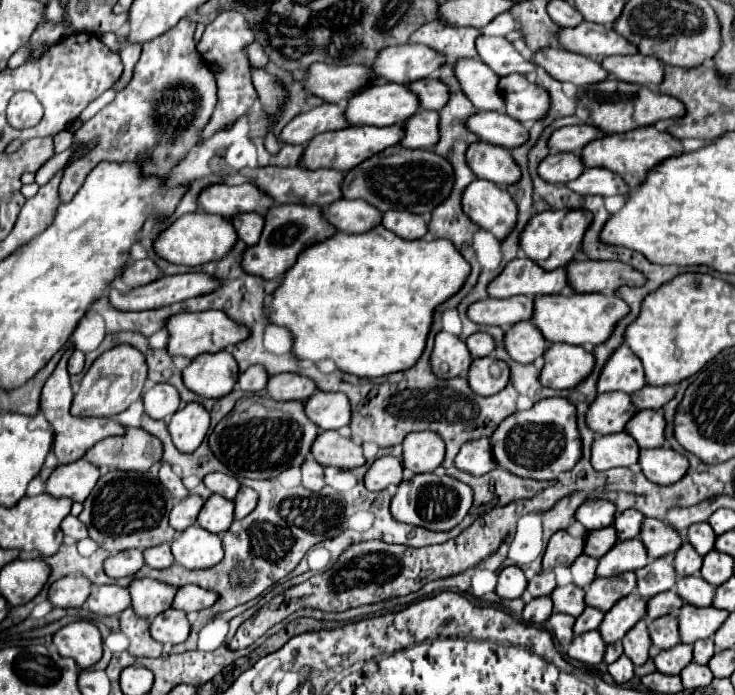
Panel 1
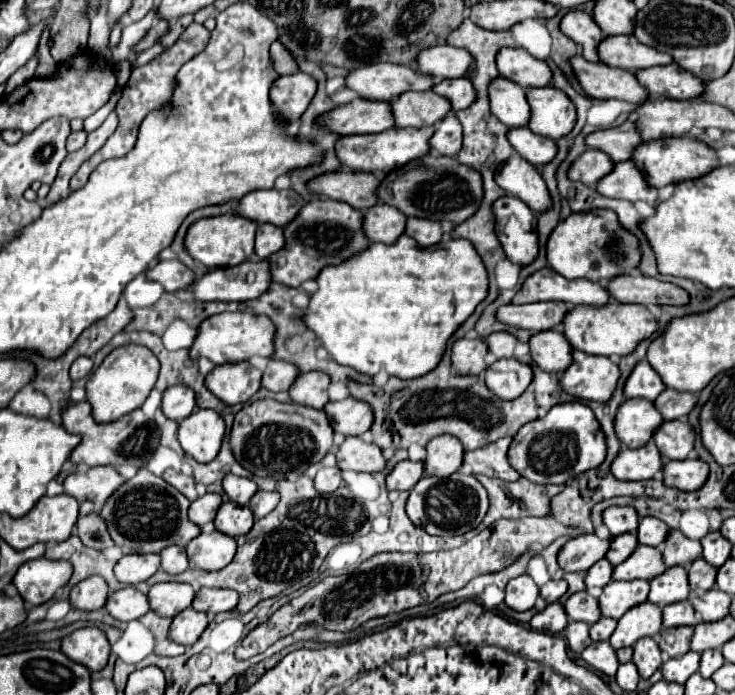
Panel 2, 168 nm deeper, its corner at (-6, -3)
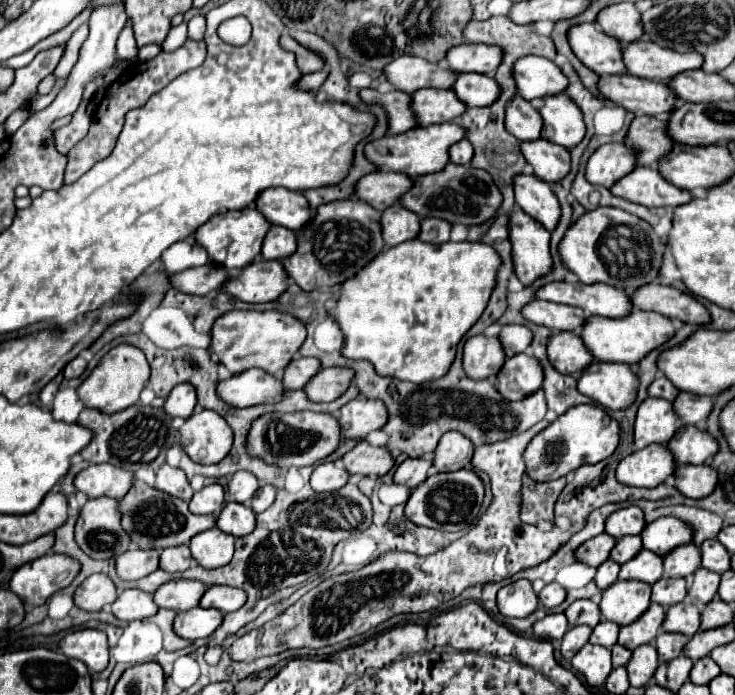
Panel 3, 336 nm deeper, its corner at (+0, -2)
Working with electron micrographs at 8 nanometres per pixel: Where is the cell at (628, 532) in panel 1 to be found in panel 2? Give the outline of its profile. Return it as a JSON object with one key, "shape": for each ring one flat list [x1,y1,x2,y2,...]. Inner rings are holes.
{"shape":[[642,517,640,519,640,525,638,525,638,541,644,543,644,545,650,545,650,547,658,547,666,533,670,531,670,527,656,519,656,517]]}

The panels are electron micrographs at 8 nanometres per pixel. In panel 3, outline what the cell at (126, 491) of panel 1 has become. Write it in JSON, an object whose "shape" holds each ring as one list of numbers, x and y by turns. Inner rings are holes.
{"shape":[[134,480,134,486,130,488,130,492,120,500,120,512,122,512,124,530,128,530,132,536,132,542,144,550,150,550,150,548,162,550,168,546,186,544,198,532,204,532,204,530,216,526,214,514,196,516,188,510,188,504,184,500,176,500,156,488,146,486,140,480]]}

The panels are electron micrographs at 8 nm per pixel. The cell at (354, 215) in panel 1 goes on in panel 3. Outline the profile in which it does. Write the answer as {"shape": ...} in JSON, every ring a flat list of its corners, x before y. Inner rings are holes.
{"shape":[[394,204,382,212,382,236,386,246,396,246,406,240,414,240,420,232,420,218,408,212,404,206]]}

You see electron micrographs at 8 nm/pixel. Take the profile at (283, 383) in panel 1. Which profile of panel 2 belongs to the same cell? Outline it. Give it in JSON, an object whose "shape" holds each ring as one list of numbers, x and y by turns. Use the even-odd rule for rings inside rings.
{"shape":[[308,371,308,373,300,373,296,377,296,381,290,385,288,393,290,393,290,399,298,405,322,409,328,403,328,391,326,391,328,383,330,383,330,377,326,373]]}

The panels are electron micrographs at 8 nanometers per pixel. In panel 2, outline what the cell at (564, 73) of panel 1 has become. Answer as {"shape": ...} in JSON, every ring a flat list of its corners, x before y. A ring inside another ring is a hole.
{"shape":[[584,57,570,59,572,71,584,93,594,99,622,99,630,105,640,105,646,101,646,89,636,81,632,71,614,69,604,63,590,63]]}

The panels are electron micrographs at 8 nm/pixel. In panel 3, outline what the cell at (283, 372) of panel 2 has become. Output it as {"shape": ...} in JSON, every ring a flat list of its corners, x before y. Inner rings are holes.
{"shape":[[296,358,284,370,284,376,282,376,284,386,288,390,304,388,320,372,320,368,322,368,322,364,318,358]]}

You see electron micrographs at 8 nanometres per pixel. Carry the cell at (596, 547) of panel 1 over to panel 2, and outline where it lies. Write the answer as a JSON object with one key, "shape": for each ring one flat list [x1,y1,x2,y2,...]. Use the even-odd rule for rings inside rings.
{"shape":[[622,533,618,537,612,537,610,539,610,549,606,553,606,559,612,563,612,565,618,565,622,563,622,559,626,559,632,549,638,545,638,539,636,539,636,533]]}

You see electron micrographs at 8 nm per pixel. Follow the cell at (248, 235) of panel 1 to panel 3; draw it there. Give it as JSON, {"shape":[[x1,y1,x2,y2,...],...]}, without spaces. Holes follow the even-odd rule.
{"shape":[[272,226,268,238,264,238,262,256,266,260,282,260,296,252,296,232,284,226]]}

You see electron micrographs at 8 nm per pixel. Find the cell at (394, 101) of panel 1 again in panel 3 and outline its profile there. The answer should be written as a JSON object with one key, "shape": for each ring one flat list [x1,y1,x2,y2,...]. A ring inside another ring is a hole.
{"shape":[[424,88,412,94,412,106,420,126,442,124,458,120,466,112,466,104,452,90,442,88]]}

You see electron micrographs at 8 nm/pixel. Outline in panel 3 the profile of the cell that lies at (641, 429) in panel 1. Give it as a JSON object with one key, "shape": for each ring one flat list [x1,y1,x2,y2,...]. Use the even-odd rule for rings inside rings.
{"shape":[[684,426,676,432,676,438,668,442,668,448,672,448,672,454,680,460,680,464,704,464,718,452,718,440,706,430]]}

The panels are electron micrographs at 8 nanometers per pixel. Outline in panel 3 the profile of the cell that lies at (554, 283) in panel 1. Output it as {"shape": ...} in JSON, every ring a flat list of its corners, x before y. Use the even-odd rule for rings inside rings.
{"shape":[[550,282,542,286,536,294,540,300,560,302,568,306,578,306,590,316,624,318,634,306,626,290,608,284,578,284,578,282]]}

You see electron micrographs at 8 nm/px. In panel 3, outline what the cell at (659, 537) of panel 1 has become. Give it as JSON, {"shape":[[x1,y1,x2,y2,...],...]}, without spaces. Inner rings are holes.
{"shape":[[694,544,676,548,670,556,664,556,664,576,666,578,688,578,700,568,700,550]]}

